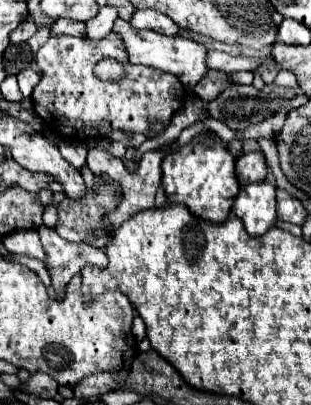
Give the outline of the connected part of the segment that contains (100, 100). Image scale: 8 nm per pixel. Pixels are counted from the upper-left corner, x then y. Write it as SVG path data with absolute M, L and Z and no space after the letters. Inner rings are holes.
M113 31L99 41L69 35L49 37L49 41L37 51L35 61L41 73L41 81L31 95L37 115L51 131L77 141L105 137L113 129L149 133L151 123L157 119L171 121L171 117L183 107L187 95L179 77L155 67L131 65L123 39ZM101 57L115 57L127 65L127 73L119 83L101 81L93 75L93 65Z

